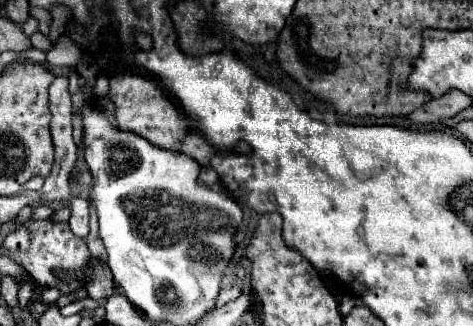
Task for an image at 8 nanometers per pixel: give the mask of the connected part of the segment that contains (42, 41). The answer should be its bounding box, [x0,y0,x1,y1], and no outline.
[30,32,52,52]

